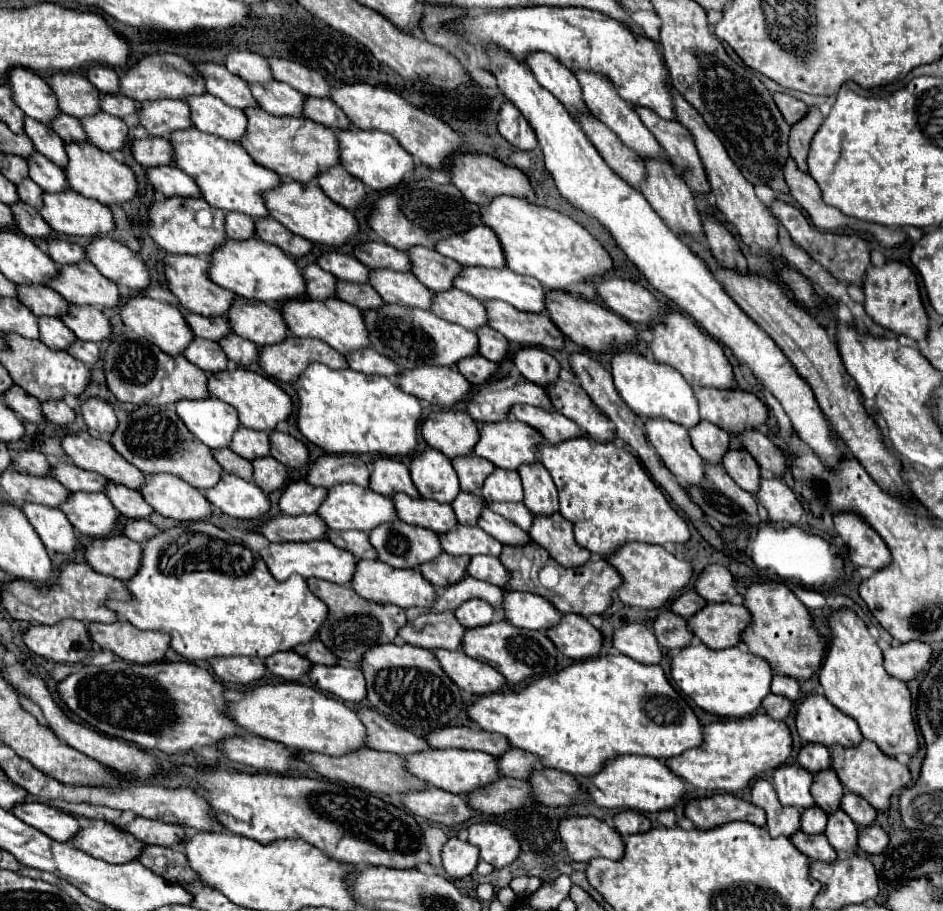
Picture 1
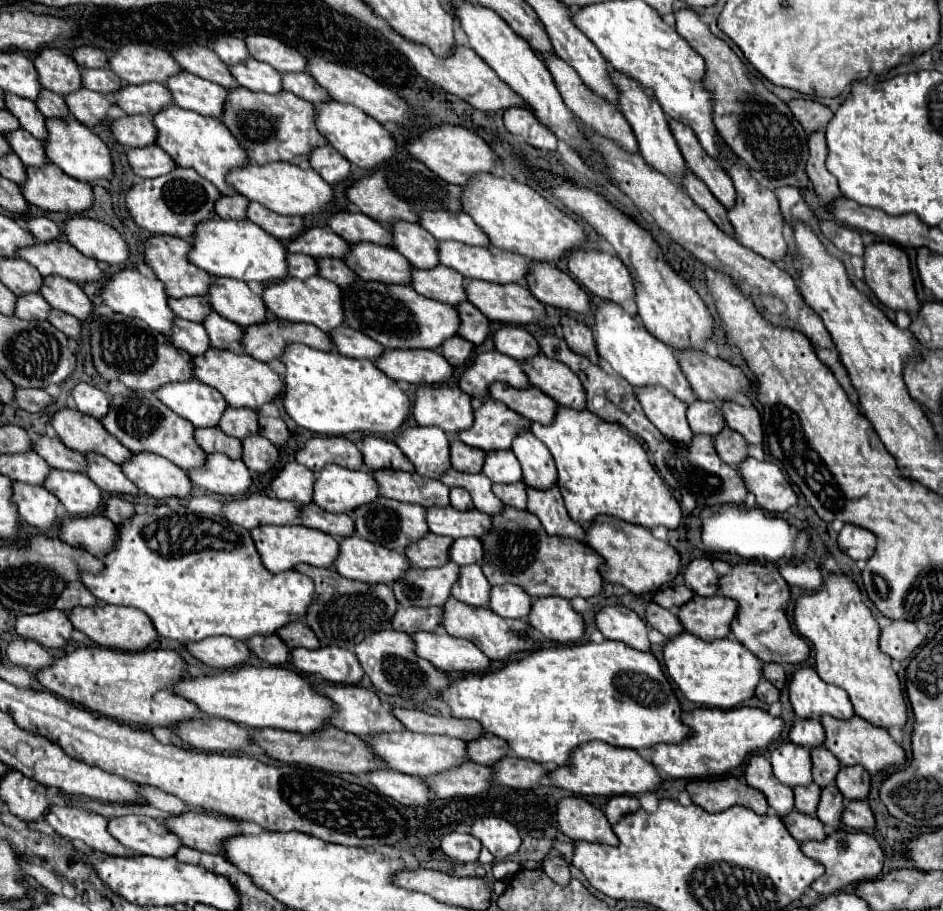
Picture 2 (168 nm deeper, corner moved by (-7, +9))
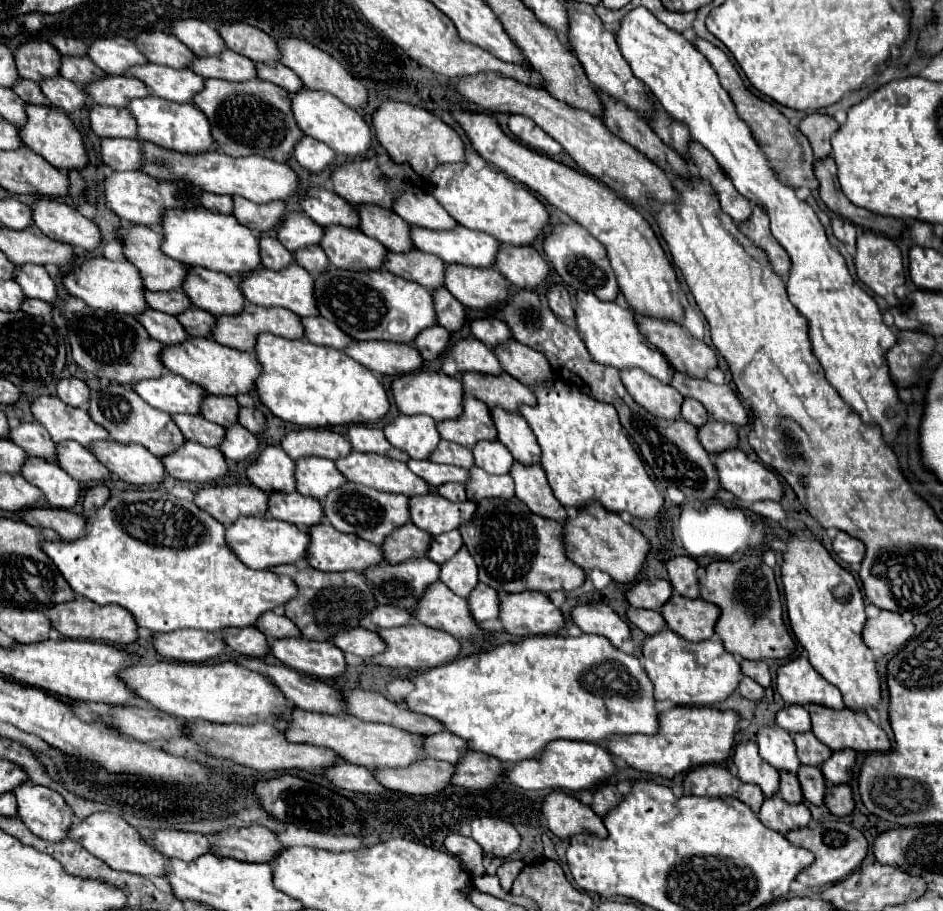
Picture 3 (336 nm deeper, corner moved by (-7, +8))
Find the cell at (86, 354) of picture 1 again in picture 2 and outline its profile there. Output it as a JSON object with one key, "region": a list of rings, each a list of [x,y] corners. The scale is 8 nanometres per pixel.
{"region":[[[51,309],[51,313],[49,313],[49,323],[51,325],[55,325],[59,331],[63,331],[67,337],[73,337],[73,339],[77,339],[79,335],[81,335],[81,323],[79,323],[79,319],[75,319],[73,315],[67,315],[67,313],[63,313],[63,311],[57,311],[57,309]]]}

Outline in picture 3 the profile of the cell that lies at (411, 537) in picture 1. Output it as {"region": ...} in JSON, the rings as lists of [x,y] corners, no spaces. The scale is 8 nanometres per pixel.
{"region":[[[347,482],[341,490],[335,490],[327,494],[323,500],[319,500],[325,510],[325,522],[335,526],[341,532],[357,534],[359,538],[365,538],[367,542],[373,542],[377,546],[383,546],[385,538],[399,526],[405,526],[411,522],[409,512],[409,498],[403,494],[385,494],[361,484]]]}

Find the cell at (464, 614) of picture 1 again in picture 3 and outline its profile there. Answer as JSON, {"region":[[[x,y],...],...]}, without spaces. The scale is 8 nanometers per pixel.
{"region":[[[461,548],[451,560],[441,564],[441,582],[463,598],[467,598],[479,584],[477,566],[465,548]]]}

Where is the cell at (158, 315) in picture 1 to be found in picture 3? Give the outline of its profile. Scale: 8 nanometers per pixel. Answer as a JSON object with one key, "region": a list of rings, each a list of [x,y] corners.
{"region":[[[91,258],[79,264],[73,272],[69,272],[63,278],[63,284],[71,296],[85,300],[91,308],[129,314],[135,318],[149,308],[149,304],[145,302],[143,278],[131,262],[111,262],[107,258]]]}

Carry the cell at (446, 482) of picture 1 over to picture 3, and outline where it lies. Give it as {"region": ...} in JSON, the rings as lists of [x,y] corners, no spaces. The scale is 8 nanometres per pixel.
{"region":[[[399,416],[391,420],[385,428],[385,438],[399,450],[407,452],[413,460],[429,460],[429,454],[441,442],[437,434],[437,424],[429,416]]]}

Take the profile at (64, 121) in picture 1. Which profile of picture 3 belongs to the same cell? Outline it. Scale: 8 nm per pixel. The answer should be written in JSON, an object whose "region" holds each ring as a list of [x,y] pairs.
{"region":[[[21,78],[15,86],[13,92],[19,94],[21,100],[25,100],[27,104],[37,104],[37,106],[49,106],[49,100],[45,98],[45,94],[41,92],[41,86],[33,80],[25,80]]]}

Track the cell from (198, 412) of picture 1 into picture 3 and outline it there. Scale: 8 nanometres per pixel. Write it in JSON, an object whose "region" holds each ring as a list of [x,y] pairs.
{"region":[[[167,372],[157,380],[141,380],[133,390],[153,408],[167,414],[201,414],[205,390],[201,386]]]}

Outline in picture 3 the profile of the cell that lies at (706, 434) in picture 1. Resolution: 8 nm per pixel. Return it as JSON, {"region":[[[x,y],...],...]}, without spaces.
{"region":[[[685,398],[683,402],[683,408],[681,408],[681,418],[697,428],[701,428],[707,420],[709,420],[709,414],[707,410],[701,406],[701,402],[693,400],[693,398]]]}

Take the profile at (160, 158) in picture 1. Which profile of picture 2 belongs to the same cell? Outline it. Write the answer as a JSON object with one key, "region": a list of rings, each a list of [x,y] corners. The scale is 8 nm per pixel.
{"region":[[[125,115],[109,123],[113,137],[125,147],[147,147],[155,143],[155,125],[151,115]]]}

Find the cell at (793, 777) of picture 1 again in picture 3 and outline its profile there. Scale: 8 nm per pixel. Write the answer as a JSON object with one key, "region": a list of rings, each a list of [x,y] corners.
{"region":[[[779,726],[761,728],[757,732],[757,744],[759,744],[761,758],[769,762],[773,768],[797,774],[801,762],[797,762],[793,736],[787,730]]]}

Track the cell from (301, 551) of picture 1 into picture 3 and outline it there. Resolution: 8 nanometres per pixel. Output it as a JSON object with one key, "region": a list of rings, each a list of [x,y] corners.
{"region":[[[241,516],[227,528],[227,542],[239,560],[253,570],[269,570],[279,564],[303,564],[305,550],[309,548],[309,532],[281,520],[273,518],[245,518]]]}

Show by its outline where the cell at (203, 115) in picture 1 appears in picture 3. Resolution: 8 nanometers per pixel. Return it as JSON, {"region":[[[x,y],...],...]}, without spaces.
{"region":[[[145,64],[129,70],[129,74],[143,80],[151,94],[173,100],[177,104],[193,104],[193,94],[199,94],[205,88],[205,78],[193,74],[193,70],[175,70],[159,64]]]}

